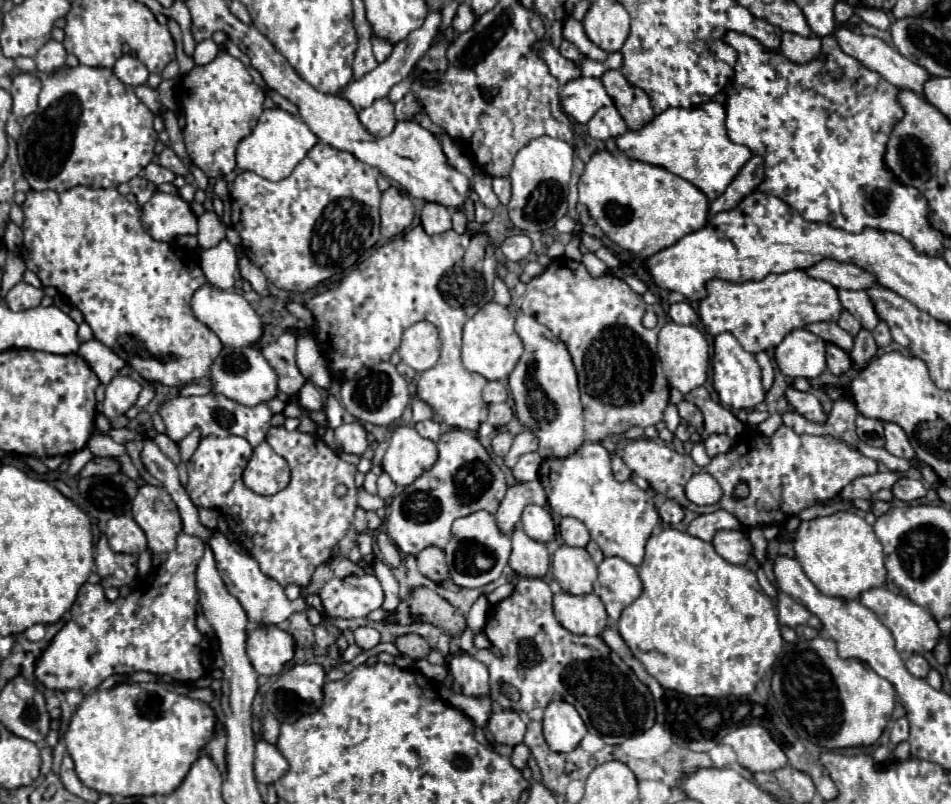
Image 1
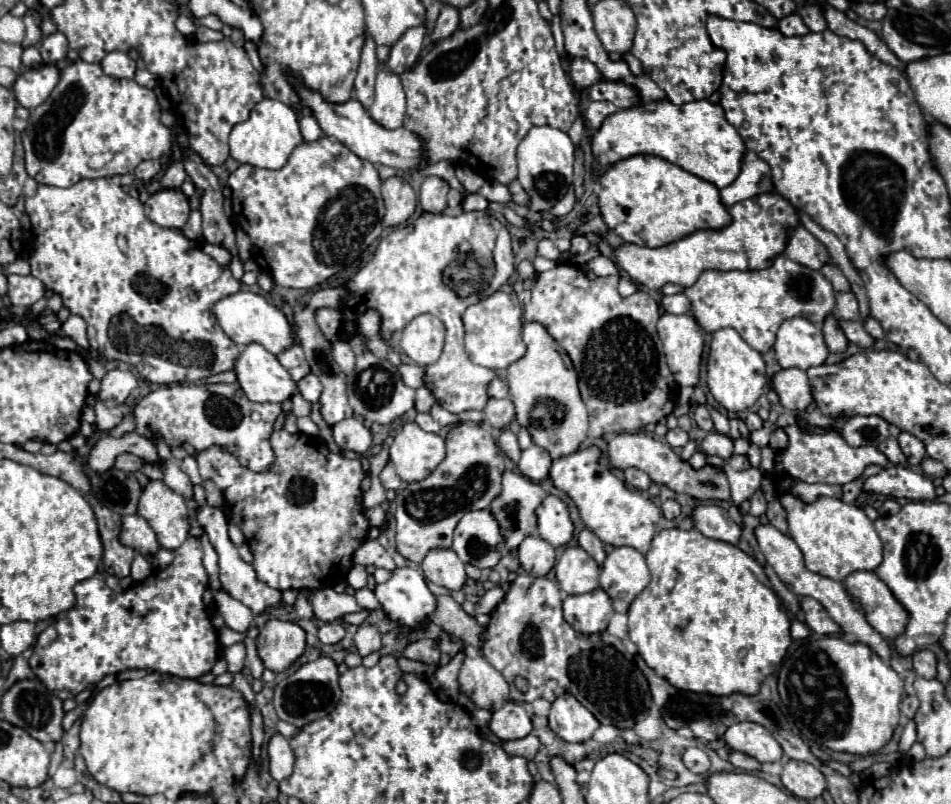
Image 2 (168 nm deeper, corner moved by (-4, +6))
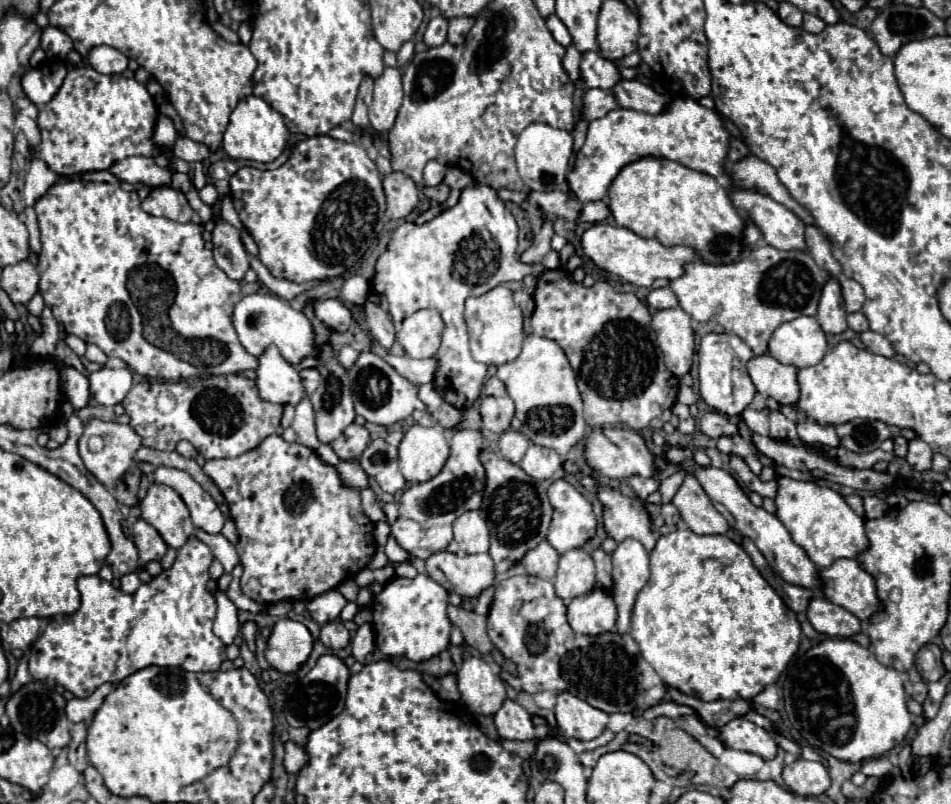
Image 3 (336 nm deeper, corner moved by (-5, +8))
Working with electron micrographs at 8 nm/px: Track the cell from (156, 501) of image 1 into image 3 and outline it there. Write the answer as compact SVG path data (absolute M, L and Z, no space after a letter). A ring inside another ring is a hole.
M153 484L139 506L141 518L149 522L171 548L181 548L195 532L185 502L171 486Z

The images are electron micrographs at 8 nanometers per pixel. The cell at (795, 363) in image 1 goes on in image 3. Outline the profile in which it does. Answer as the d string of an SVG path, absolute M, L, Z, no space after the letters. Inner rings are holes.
M801 316L781 324L769 340L769 354L781 364L797 368L819 364L825 352L825 332L813 316Z

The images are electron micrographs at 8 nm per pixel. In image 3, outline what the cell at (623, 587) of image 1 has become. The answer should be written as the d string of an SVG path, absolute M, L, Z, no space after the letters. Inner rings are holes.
M627 538L619 542L613 552L613 580L615 586L611 594L619 610L617 632L625 634L631 630L631 610L635 598L649 580L649 554L639 540Z

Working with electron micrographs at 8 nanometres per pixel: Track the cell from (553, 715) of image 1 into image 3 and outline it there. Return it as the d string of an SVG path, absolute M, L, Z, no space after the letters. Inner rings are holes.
M561 692L557 696L555 706L557 726L569 736L577 740L593 740L601 736L609 722L609 714L593 708L585 700L579 700L577 696L569 692Z

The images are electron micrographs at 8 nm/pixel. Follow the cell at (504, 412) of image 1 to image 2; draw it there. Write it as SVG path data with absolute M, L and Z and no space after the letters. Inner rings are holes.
M490 398L486 408L484 408L486 416L488 416L488 424L492 428L504 428L512 422L514 418L514 404L510 398L504 398L504 400L496 400L496 398Z

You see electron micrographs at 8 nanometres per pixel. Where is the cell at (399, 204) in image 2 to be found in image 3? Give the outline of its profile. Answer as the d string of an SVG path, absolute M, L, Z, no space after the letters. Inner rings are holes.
M403 172L387 174L383 178L383 188L387 196L387 216L393 220L409 216L419 202L419 190L415 182Z

